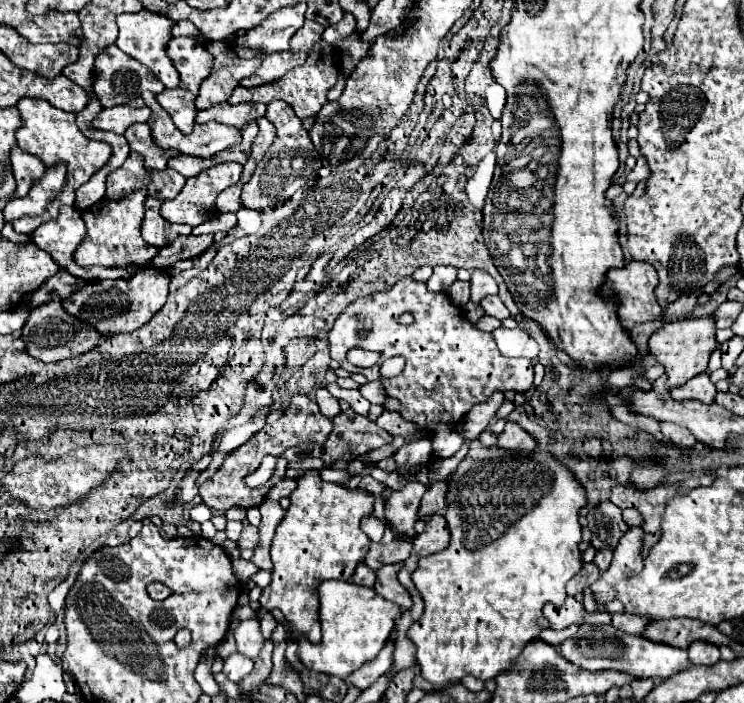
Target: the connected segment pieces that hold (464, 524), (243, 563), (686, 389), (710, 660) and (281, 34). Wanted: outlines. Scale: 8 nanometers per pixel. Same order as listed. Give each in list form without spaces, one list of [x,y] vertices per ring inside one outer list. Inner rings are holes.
[[[474,439],[470,443],[468,449],[468,457],[452,471],[450,479],[448,479],[448,493],[446,493],[446,509],[444,509],[444,519],[448,523],[450,529],[450,545],[440,551],[434,553],[430,557],[422,557],[418,569],[412,573],[412,581],[416,585],[416,589],[420,591],[422,599],[424,599],[424,615],[408,629],[408,637],[412,639],[412,643],[416,645],[418,653],[418,665],[422,671],[422,677],[426,681],[430,681],[436,687],[444,687],[450,681],[460,681],[464,675],[472,675],[478,677],[482,681],[486,679],[494,679],[498,673],[502,673],[504,669],[512,667],[512,661],[520,655],[520,651],[524,649],[524,645],[528,645],[534,637],[538,637],[538,633],[542,629],[548,627],[548,619],[542,615],[542,607],[550,601],[554,605],[562,605],[562,601],[566,599],[566,591],[564,585],[568,579],[572,579],[580,569],[582,569],[582,553],[578,549],[578,543],[582,541],[582,529],[578,523],[578,515],[580,509],[588,503],[586,501],[586,489],[576,481],[574,473],[558,463],[549,451],[534,450],[527,453],[526,457],[532,457],[533,461],[506,461],[504,455],[524,456],[522,451],[510,451],[510,449],[502,449],[502,447],[484,447],[478,439]],[[482,457],[504,457],[504,461],[500,459],[488,459],[488,461],[470,461],[472,459],[482,459]]]
[[[234,559],[232,565],[234,565],[234,575],[236,575],[236,579],[242,581],[242,583],[244,583],[246,579],[250,579],[250,575],[254,575],[254,573],[258,571],[258,567],[256,567],[252,561],[246,561],[246,559]]]
[[[700,373],[696,377],[692,377],[690,381],[686,381],[684,385],[674,387],[672,397],[676,401],[686,401],[686,399],[694,399],[694,401],[702,401],[702,403],[714,403],[714,395],[716,395],[716,387],[710,381],[708,373]]]
[[[696,643],[692,645],[692,649],[688,649],[688,659],[694,665],[716,665],[720,661],[720,651],[716,645],[704,645],[704,643]]]
[[[306,3],[274,11],[256,29],[250,29],[242,37],[232,37],[232,41],[240,41],[234,53],[240,53],[240,57],[256,57],[288,49],[288,41],[304,23],[304,11]]]

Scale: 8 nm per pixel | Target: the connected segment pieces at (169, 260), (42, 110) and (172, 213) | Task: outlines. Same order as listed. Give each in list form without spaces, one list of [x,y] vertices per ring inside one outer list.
[[[216,235],[176,237],[176,241],[172,241],[170,245],[160,249],[160,253],[152,259],[152,265],[168,265],[168,267],[172,267],[174,263],[178,263],[182,259],[194,259],[194,257],[202,255],[214,243],[214,239],[216,239]]]
[[[24,97],[18,101],[18,109],[24,117],[24,129],[18,129],[16,139],[18,145],[36,155],[38,159],[44,161],[44,165],[54,165],[58,161],[64,161],[68,171],[66,171],[66,183],[60,191],[60,195],[56,197],[56,201],[50,203],[48,207],[48,215],[34,215],[34,217],[20,217],[20,221],[14,221],[14,231],[16,233],[26,233],[30,235],[38,225],[46,223],[48,219],[56,219],[58,217],[58,209],[60,205],[74,205],[74,191],[84,185],[108,159],[110,159],[110,145],[104,141],[92,141],[88,137],[84,137],[84,133],[78,129],[76,125],[76,113],[66,113],[60,111],[56,107],[52,107],[46,99],[38,99],[38,97]]]
[[[224,163],[224,165],[216,165],[208,171],[202,171],[198,173],[196,177],[188,177],[186,179],[186,185],[182,187],[182,191],[174,197],[174,199],[168,199],[162,203],[162,217],[170,223],[188,223],[192,227],[212,219],[216,215],[216,207],[214,207],[214,201],[216,197],[230,185],[236,185],[236,181],[240,179],[242,175],[242,165],[238,163]]]

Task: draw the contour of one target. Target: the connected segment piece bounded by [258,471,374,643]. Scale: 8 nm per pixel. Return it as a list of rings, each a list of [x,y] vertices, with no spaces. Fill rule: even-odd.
[[[306,471],[298,477],[298,487],[290,501],[292,505],[278,525],[270,549],[274,561],[272,583],[262,589],[258,603],[266,611],[282,611],[294,639],[306,637],[312,643],[320,643],[318,585],[326,579],[350,579],[356,565],[366,557],[370,539],[360,529],[360,521],[374,509],[374,499],[360,489],[348,491],[344,485],[324,483],[318,471]]]

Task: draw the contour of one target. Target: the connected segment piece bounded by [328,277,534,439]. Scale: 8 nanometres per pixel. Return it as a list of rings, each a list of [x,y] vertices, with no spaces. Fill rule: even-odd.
[[[402,277],[394,287],[386,289],[386,291],[372,293],[368,297],[362,297],[362,299],[356,299],[354,303],[350,303],[340,313],[340,317],[336,319],[332,329],[328,331],[328,343],[330,343],[330,357],[340,361],[340,365],[344,369],[348,369],[350,373],[362,373],[368,381],[380,379],[384,389],[386,389],[386,395],[400,401],[402,407],[398,409],[398,413],[406,421],[412,421],[418,427],[418,437],[414,437],[414,439],[422,439],[422,437],[430,439],[434,435],[438,423],[446,423],[446,425],[458,423],[476,403],[486,401],[494,391],[526,393],[532,387],[532,379],[534,379],[534,365],[530,359],[508,359],[508,357],[504,357],[496,349],[492,333],[484,333],[474,323],[470,323],[464,317],[464,311],[460,307],[456,307],[448,299],[446,293],[432,293],[432,291],[428,291],[426,281],[416,281],[412,277]],[[404,311],[414,315],[412,325],[400,325],[398,323],[398,317]],[[350,347],[376,351],[376,353],[380,353],[380,359],[370,369],[356,369],[346,359],[346,353]],[[394,355],[402,355],[406,359],[404,371],[398,377],[382,379],[378,369],[380,369],[384,359],[394,357]]]

